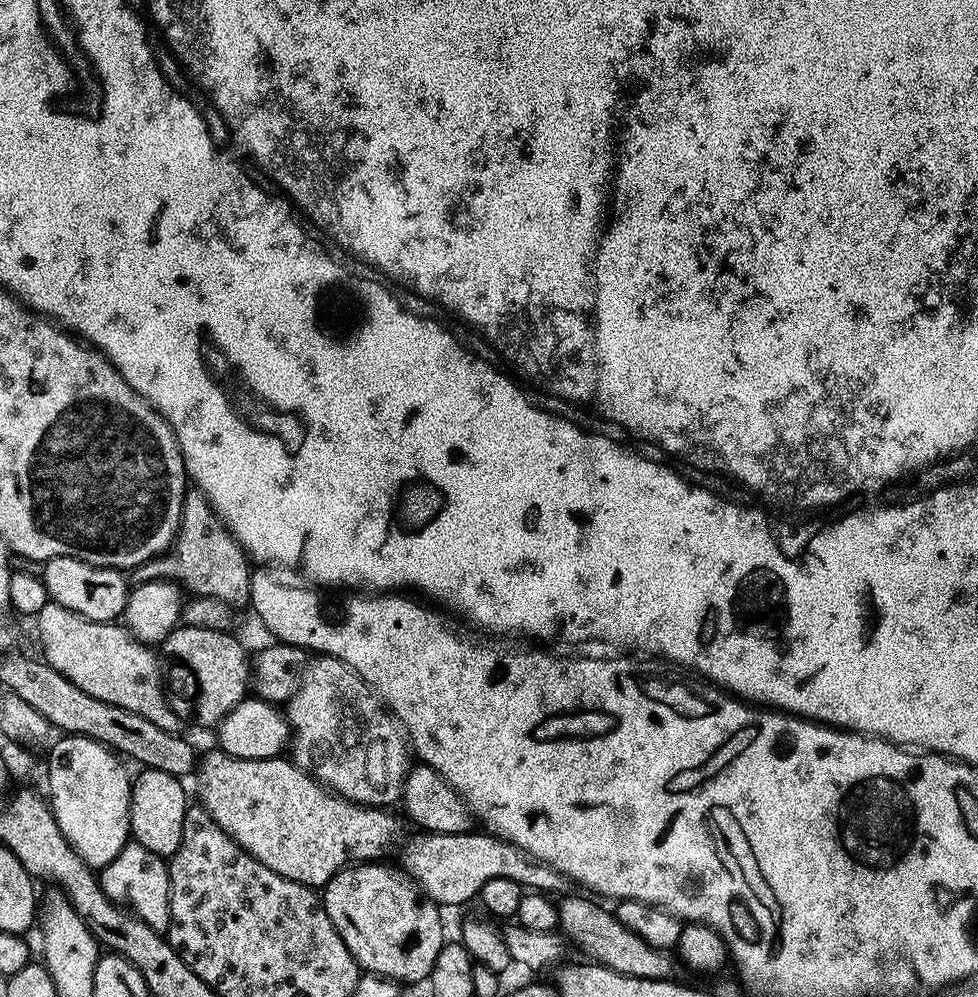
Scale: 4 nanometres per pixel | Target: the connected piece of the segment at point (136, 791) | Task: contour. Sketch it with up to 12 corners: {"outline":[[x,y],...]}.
{"outline":[[135,773],[130,836],[171,858],[190,803],[181,777]]}

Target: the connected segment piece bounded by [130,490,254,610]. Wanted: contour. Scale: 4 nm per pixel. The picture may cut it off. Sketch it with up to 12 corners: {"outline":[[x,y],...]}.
{"outline":[[199,490],[184,493],[163,556],[133,585],[175,581],[240,610],[252,599],[248,553]]}

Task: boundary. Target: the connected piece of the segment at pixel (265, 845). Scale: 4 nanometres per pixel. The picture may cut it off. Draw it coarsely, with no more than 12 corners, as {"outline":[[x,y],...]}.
{"outline":[[203,753],[199,803],[262,866],[323,889],[401,817],[291,759]]}

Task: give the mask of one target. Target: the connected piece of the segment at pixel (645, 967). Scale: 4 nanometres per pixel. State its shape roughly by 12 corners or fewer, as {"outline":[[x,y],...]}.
{"outline":[[588,898],[559,899],[557,925],[589,959],[626,976],[673,979],[656,949]]}

